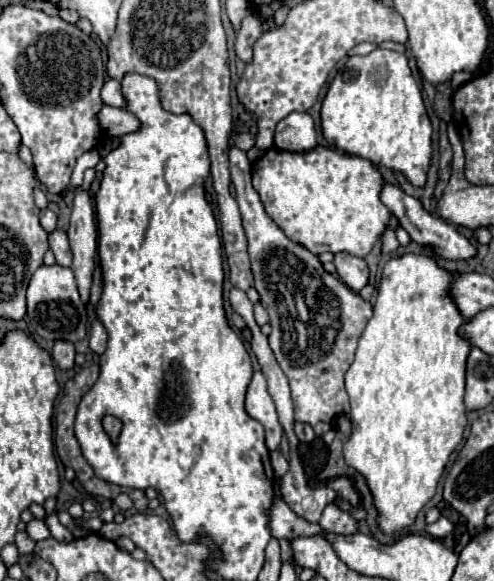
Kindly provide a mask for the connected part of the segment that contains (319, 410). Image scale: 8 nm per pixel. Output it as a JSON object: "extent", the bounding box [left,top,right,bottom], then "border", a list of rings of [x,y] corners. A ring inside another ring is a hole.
{"extent":[229,147,373,425],"border":[[[231,147],[229,171],[237,189],[237,203],[249,239],[255,289],[261,295],[261,305],[271,317],[273,331],[269,335],[269,345],[289,379],[295,421],[309,425],[319,421],[331,423],[337,415],[349,413],[349,397],[343,379],[353,363],[357,341],[373,315],[373,307],[361,295],[347,289],[347,285],[335,275],[329,277],[317,255],[287,239],[287,235],[273,223],[263,209],[259,193],[251,185],[251,163],[247,153]],[[299,317],[311,319],[305,323]]]}

